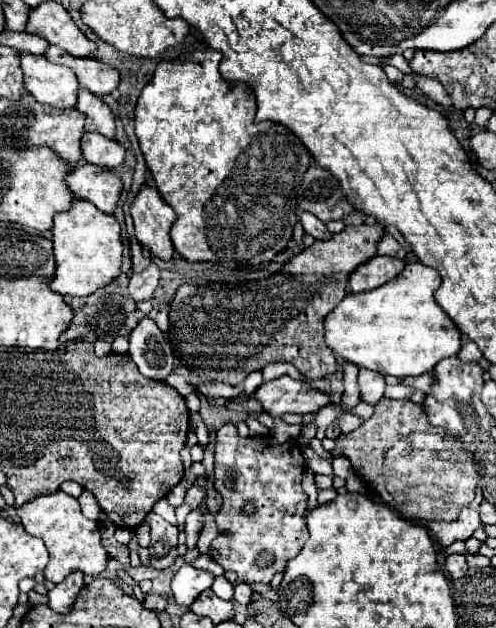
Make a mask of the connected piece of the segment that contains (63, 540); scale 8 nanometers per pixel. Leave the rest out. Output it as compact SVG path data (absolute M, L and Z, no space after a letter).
M58 490L54 494L38 496L38 498L26 502L24 506L20 506L16 510L16 514L20 516L20 524L24 526L24 530L28 534L36 536L36 538L42 538L46 548L48 548L48 552L50 552L48 566L44 568L46 580L58 584L72 572L98 576L106 568L108 552L104 550L104 546L100 542L98 522L88 520L82 514L80 504L78 504L76 498L72 498L66 492Z

